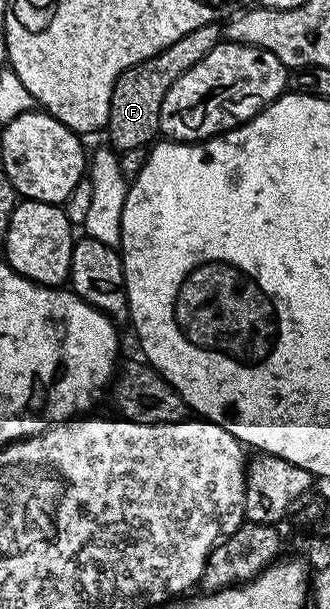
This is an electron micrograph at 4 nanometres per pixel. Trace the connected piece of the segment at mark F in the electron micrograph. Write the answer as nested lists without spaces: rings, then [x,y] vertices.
[[[219,23],[198,26],[198,30],[183,33],[166,50],[138,62],[128,68],[118,77],[112,87],[110,110],[106,133],[112,141],[111,147],[117,153],[125,152],[131,148],[143,148],[151,145],[160,132],[160,115],[162,114],[162,98],[166,98],[166,90],[190,66],[194,66],[203,56],[210,54],[210,50],[222,43],[222,28]]]

